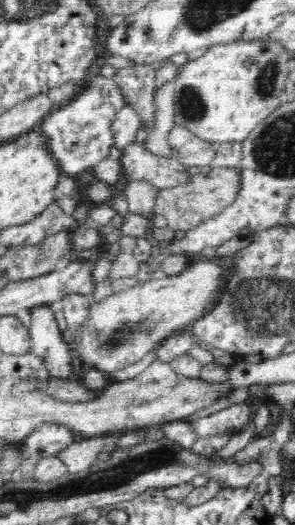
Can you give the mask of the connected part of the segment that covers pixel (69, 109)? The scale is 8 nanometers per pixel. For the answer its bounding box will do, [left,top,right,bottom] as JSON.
[36,74,127,178]

